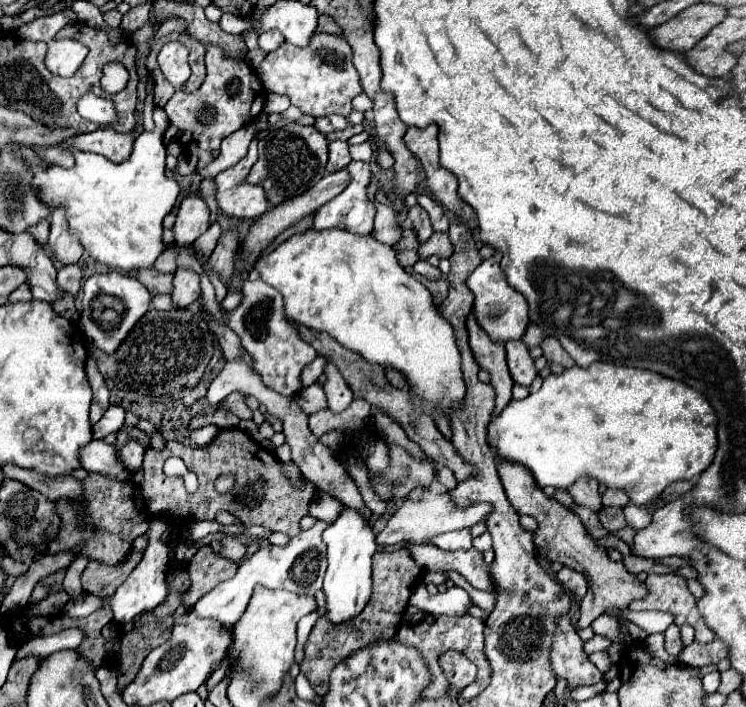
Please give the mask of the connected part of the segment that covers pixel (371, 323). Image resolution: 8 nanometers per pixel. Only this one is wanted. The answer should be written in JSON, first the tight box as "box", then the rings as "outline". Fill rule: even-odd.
{"box":[256,230,464,414],"outline":[[[306,230],[284,240],[276,250],[256,262],[260,278],[284,296],[288,318],[298,324],[326,332],[342,346],[362,354],[372,364],[392,366],[400,370],[408,384],[428,406],[440,406],[444,414],[456,408],[464,396],[464,380],[460,378],[460,354],[454,344],[452,326],[442,318],[432,302],[432,294],[414,280],[398,264],[392,246],[378,242],[374,236],[356,236],[346,230]]]}

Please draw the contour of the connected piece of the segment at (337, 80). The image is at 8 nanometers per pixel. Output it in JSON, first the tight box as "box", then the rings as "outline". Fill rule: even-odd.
{"box":[256,34,362,118],"outline":[[[314,34],[304,48],[282,42],[264,58],[264,62],[256,68],[256,74],[266,90],[288,96],[304,114],[316,118],[328,114],[348,116],[352,112],[352,98],[362,92],[358,72],[352,64],[352,48],[342,36],[332,34]]]}

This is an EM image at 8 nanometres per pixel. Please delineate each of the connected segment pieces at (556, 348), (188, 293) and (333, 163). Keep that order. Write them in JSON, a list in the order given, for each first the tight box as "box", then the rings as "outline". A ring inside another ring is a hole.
[{"box":[540,336,576,368],"outline":[[[546,336],[540,344],[542,352],[544,352],[544,358],[550,362],[550,364],[560,364],[564,368],[572,368],[576,362],[564,352],[564,348],[560,346],[560,342],[552,336]]]},{"box":[172,268,202,308],"outline":[[[178,268],[174,274],[174,292],[172,292],[172,300],[176,306],[184,308],[190,302],[198,300],[202,294],[200,290],[200,274],[196,274],[190,268]]]},{"box":[326,140,352,172],"outline":[[[334,140],[330,142],[328,146],[328,152],[330,152],[330,158],[328,158],[328,166],[326,170],[328,172],[336,172],[336,170],[342,170],[352,158],[350,158],[350,152],[348,152],[348,142],[344,140]]]}]

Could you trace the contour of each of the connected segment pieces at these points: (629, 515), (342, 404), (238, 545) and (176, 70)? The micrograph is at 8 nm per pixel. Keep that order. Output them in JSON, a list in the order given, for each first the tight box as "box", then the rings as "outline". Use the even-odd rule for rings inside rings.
[{"box":[624,502,650,530],"outline":[[[628,502],[624,506],[624,516],[628,520],[628,526],[640,530],[640,528],[646,528],[648,522],[650,522],[650,516],[648,516],[648,510],[644,506],[636,506],[632,502]]]},{"box":[324,358,352,414],"outline":[[[326,358],[326,366],[324,366],[324,374],[326,374],[326,384],[324,384],[324,392],[328,396],[328,408],[336,414],[340,414],[342,410],[346,410],[352,402],[352,390],[348,388],[348,384],[344,382],[342,374],[338,372],[338,368],[332,364],[332,360]]]},{"box":[220,534,246,560],"outline":[[[230,534],[230,536],[226,536],[224,540],[222,540],[222,552],[220,554],[224,554],[226,558],[230,558],[230,560],[242,560],[242,556],[246,554],[246,544],[242,544],[240,540],[238,540],[238,536],[234,536],[234,534]]]},{"box":[158,41,188,88],"outline":[[[179,41],[165,44],[158,54],[158,64],[164,76],[180,88],[188,80],[188,50]]]}]

